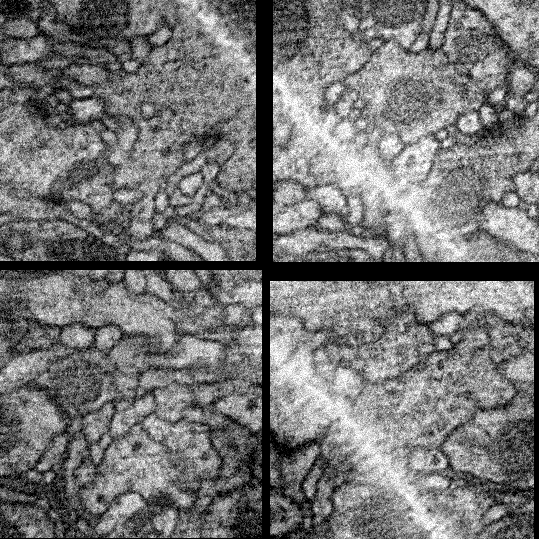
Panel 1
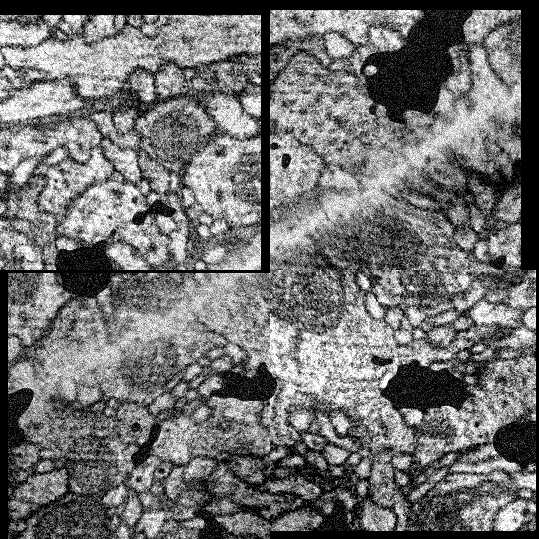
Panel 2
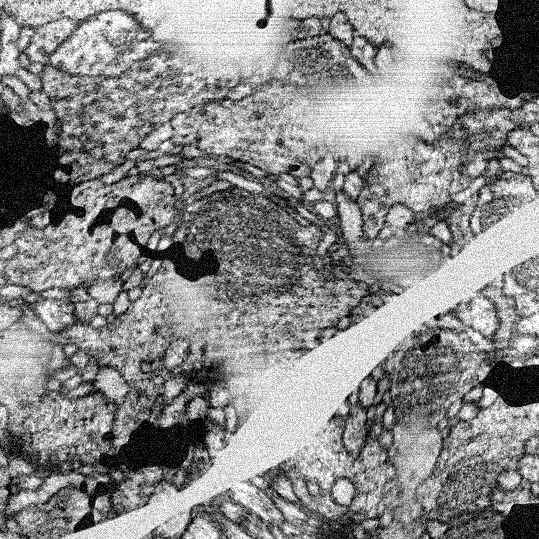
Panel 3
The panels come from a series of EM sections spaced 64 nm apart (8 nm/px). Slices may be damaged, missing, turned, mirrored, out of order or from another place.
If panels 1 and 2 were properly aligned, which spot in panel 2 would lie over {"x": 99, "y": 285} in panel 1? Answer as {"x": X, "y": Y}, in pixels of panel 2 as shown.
{"x": 148, "y": 28}

